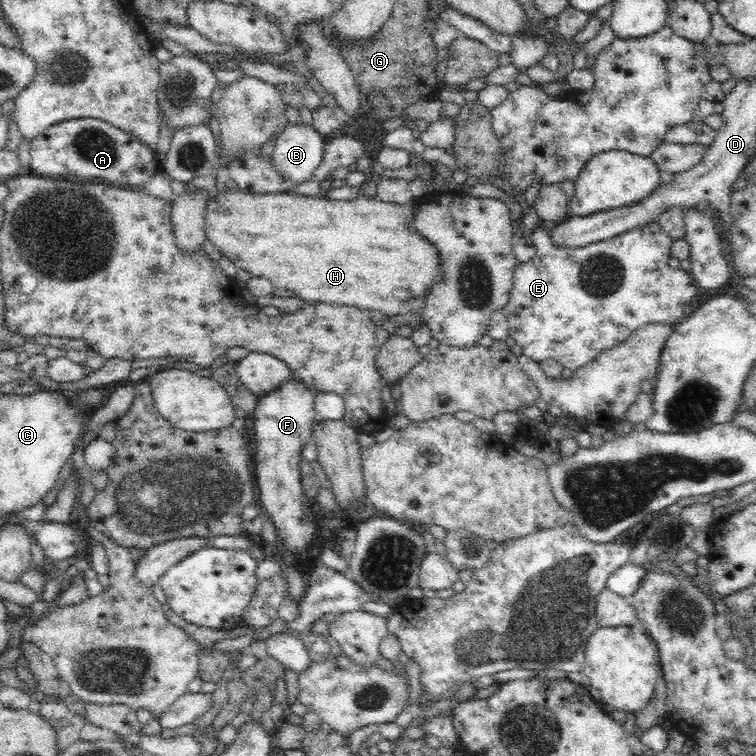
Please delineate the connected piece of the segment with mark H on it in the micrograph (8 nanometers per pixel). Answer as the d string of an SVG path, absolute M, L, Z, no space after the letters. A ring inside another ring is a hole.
M227 189L218 191L218 196L212 198L208 194L206 200L206 212L204 212L204 219L206 219L206 239L218 248L221 255L232 261L238 270L248 270L252 277L262 277L270 280L272 285L276 288L285 288L290 290L294 297L300 298L304 302L322 302L328 305L338 306L352 306L364 311L379 311L390 317L396 315L405 315L413 313L419 315L425 308L425 301L427 293L431 290L430 286L443 278L443 272L440 272L440 258L438 258L438 250L430 244L424 242L424 237L418 232L410 228L410 218L414 214L414 201L408 201L404 204L398 204L388 201L378 200L371 196L358 196L352 200L330 200L326 196L310 197L306 195L294 195L286 193L268 193L268 194L252 194L244 192L240 189Z

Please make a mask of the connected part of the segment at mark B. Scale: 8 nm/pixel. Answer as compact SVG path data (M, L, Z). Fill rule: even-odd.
M290 122L278 132L271 159L282 176L302 184L314 178L323 148L324 137L314 126Z

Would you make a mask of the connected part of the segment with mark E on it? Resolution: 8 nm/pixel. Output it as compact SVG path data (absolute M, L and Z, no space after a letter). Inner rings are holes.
M539 219L536 228L530 231L536 256L529 262L518 262L516 265L510 301L503 309L509 323L510 338L522 348L524 356L536 362L553 359L563 368L580 368L601 350L624 342L640 326L675 326L686 318L692 298L700 293L688 272L668 265L673 238L668 236L658 221L582 247L557 246L550 239L550 230L542 226L542 219Z

